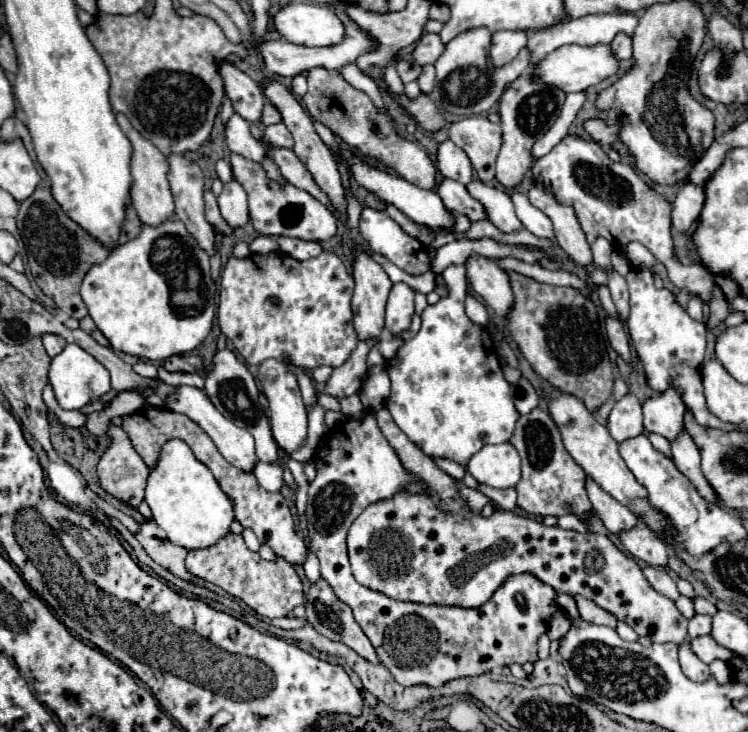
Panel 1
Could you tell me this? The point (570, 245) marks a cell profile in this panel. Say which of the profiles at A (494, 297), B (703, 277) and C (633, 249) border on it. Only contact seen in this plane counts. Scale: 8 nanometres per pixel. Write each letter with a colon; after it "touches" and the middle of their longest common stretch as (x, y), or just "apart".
A: apart
B: touches (567, 205)
C: apart

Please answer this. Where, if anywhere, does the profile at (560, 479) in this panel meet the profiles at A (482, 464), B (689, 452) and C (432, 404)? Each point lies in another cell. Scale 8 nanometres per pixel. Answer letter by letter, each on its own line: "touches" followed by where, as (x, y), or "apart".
A: touches (520, 461)
B: apart
C: touches (514, 428)

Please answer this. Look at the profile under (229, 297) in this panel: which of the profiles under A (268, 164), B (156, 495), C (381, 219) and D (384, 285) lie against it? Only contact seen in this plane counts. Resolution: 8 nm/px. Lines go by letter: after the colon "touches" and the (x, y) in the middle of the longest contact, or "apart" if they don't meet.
A: apart
B: apart
C: apart
D: touches (352, 318)

